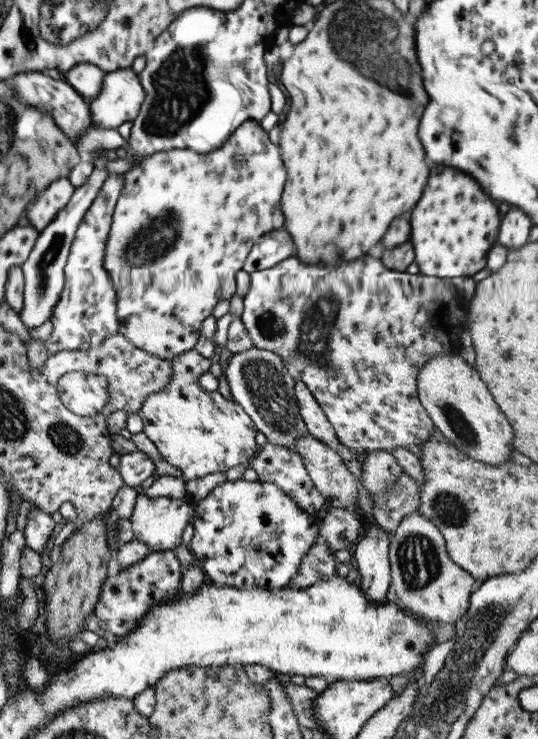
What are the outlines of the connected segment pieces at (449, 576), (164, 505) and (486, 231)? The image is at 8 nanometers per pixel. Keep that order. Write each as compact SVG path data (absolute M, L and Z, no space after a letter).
M413 512L405 516L391 532L388 564L392 599L403 604L413 617L437 622L455 622L465 614L469 596L478 581L459 568L446 553L443 537L432 521Z
M137 494L130 515L133 539L142 542L150 551L172 550L181 544L181 534L193 515L191 500L186 496L177 499L165 497L149 498L144 494Z
M445 165L429 167L429 180L421 192L421 198L417 200L417 204L413 206L409 214L409 228L411 228L409 242L413 246L415 264L419 266L418 272L441 279L450 279L453 276L473 276L485 266L485 254L495 244L499 220L497 203L481 190L481 186L473 178L453 167Z

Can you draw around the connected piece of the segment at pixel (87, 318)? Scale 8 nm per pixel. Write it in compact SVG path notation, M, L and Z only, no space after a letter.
M123 173L109 174L97 189L93 202L85 211L73 234L74 240L63 268L63 288L51 310L51 334L44 340L47 352L85 350L95 347L117 332L116 298L107 270L103 268L103 251L109 235L114 204L123 188Z

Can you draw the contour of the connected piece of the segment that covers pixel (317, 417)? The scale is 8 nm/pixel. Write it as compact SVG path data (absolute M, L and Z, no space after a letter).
M295 381L293 393L295 393L299 414L306 426L307 433L320 440L321 443L326 444L335 440L335 429L329 424L310 390L301 381Z

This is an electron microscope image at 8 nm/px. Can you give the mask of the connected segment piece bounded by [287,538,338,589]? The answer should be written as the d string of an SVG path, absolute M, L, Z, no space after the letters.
M319 538L305 553L297 567L297 573L292 576L287 586L303 589L327 578L338 576L335 572L335 563L337 560L333 558L329 544Z

